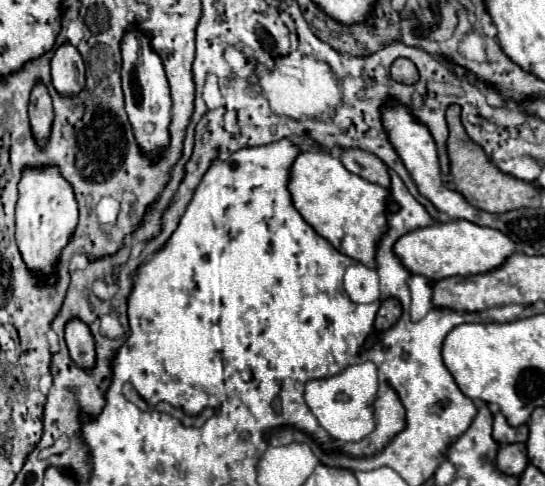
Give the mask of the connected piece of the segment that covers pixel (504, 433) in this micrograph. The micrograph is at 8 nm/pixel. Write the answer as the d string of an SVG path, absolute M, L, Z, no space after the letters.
M502 413L494 415L494 431L492 437L496 439L496 443L500 445L508 445L508 443L524 443L528 439L528 427L520 425L520 427L512 427L508 425L508 421L504 419Z

